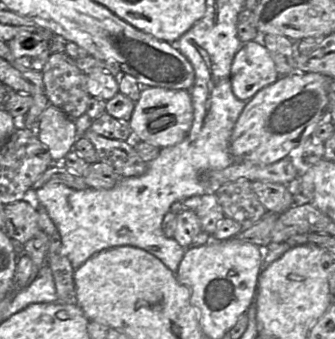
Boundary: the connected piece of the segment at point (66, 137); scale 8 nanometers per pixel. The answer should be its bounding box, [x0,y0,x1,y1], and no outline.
[38,105,76,163]

